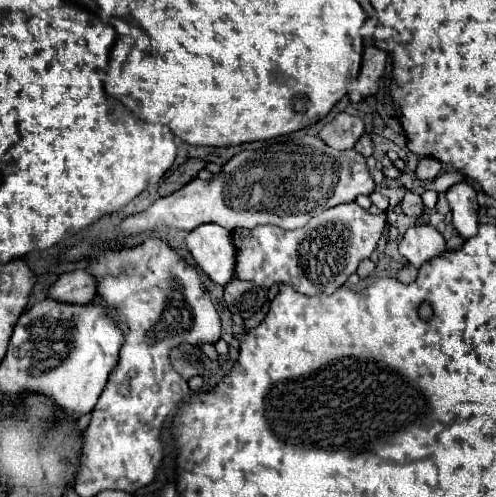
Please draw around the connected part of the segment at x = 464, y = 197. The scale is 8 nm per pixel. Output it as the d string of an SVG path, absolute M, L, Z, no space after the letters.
M458 183L450 187L446 199L452 209L452 225L462 239L470 239L478 231L478 203L476 191L468 183Z

